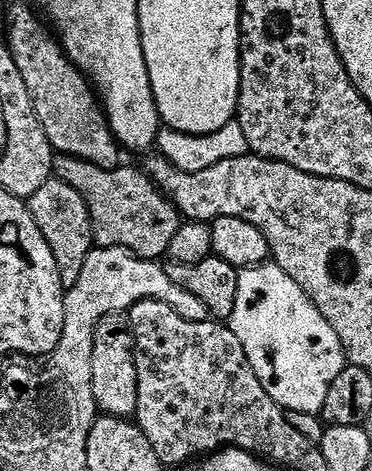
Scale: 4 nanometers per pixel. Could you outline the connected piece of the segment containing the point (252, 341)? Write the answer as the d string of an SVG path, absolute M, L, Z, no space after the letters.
M266 261L260 267L242 267L237 280L239 289L231 326L251 361L251 369L282 407L301 415L320 416L335 377L347 365L339 333L313 298L276 263Z

